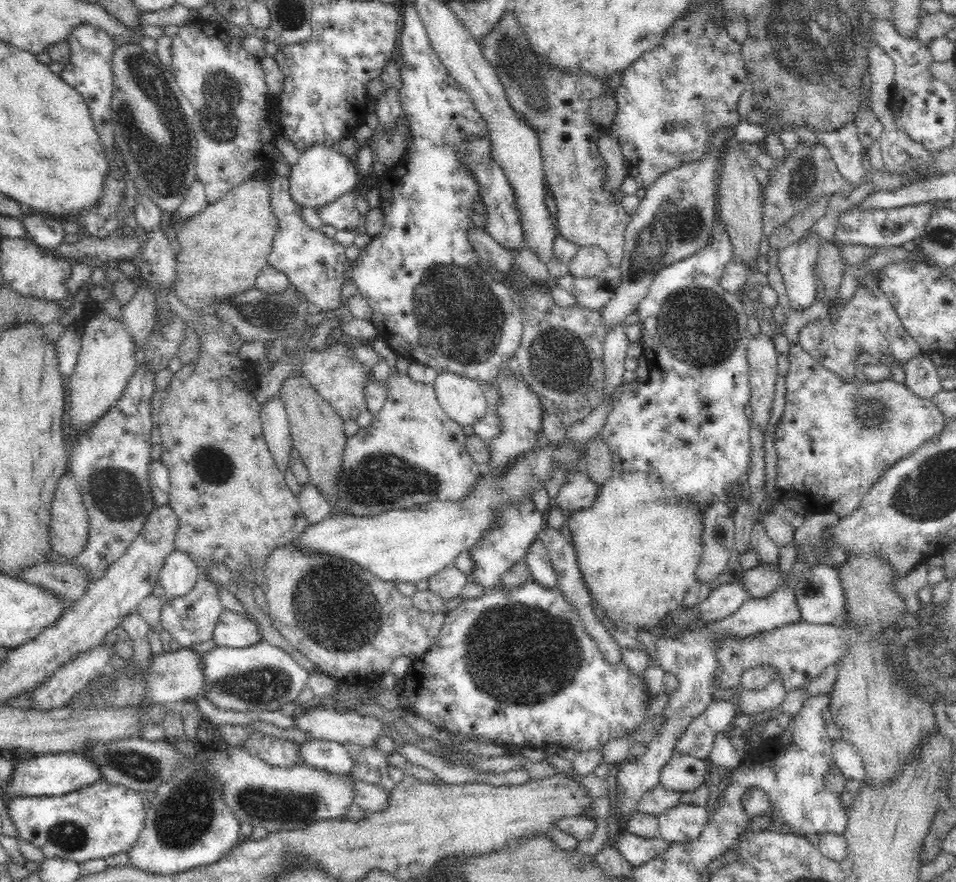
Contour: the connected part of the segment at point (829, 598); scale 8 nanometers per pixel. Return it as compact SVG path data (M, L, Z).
M834 565L806 569L795 582L793 595L801 619L808 624L831 624L832 620L843 612L845 600Z

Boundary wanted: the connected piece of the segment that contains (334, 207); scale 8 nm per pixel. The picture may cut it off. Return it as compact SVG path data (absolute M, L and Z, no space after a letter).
M348 191L344 196L317 208L323 224L334 226L337 230L361 230L363 217L356 209L356 192Z

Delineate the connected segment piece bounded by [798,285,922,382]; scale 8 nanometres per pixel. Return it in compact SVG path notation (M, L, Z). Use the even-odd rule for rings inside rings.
M878 285L867 288L858 287L853 298L841 308L838 318L833 323L831 320L826 320L816 324L806 324L800 330L798 339L806 352L844 382L853 382L860 378L859 370L856 369L855 364L856 355L860 351L872 353L875 362L877 362L877 356L880 353L892 354L903 364L921 354L922 351L904 330L888 297Z

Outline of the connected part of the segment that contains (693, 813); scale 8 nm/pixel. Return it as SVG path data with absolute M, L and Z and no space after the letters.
M678 803L656 817L660 835L672 844L696 838L709 822L710 815L706 807Z

